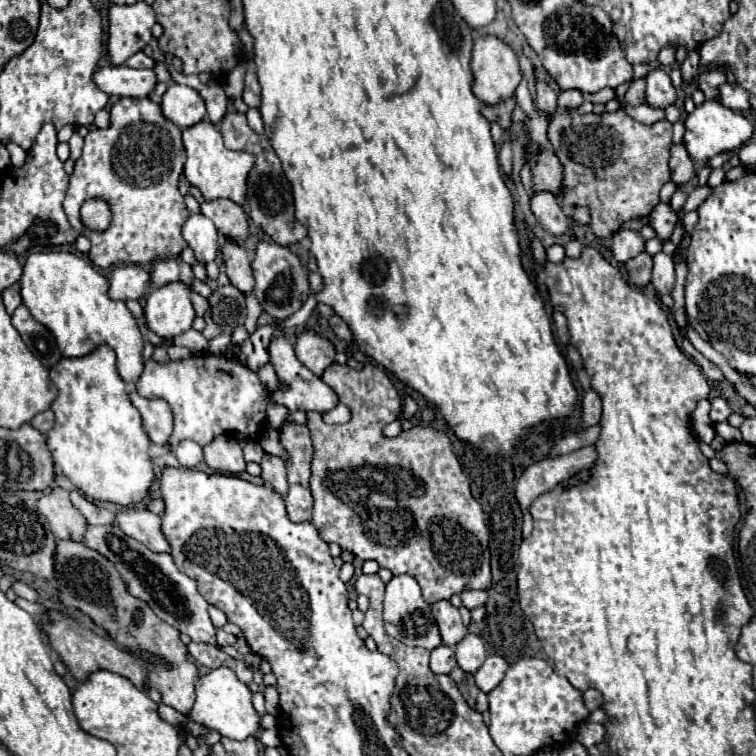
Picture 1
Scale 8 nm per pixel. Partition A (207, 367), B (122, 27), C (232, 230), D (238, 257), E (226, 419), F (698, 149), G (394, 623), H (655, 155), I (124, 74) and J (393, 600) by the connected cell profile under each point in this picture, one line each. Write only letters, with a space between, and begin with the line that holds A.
A E
B
C
D
F
G J
H
I

